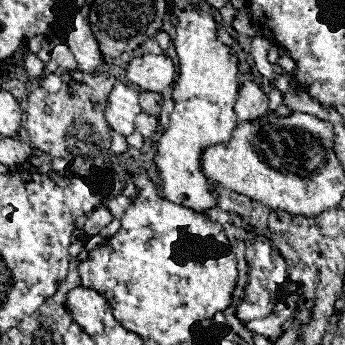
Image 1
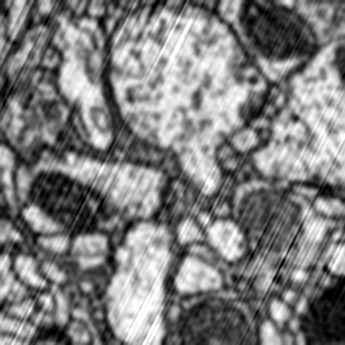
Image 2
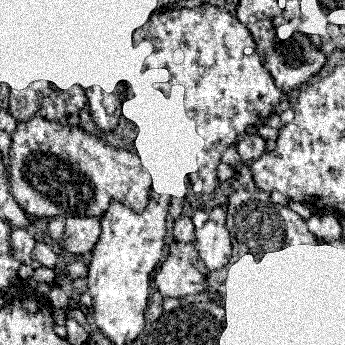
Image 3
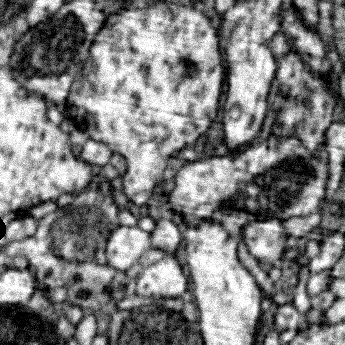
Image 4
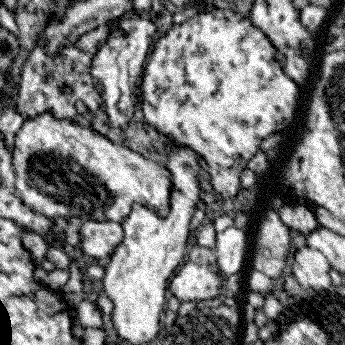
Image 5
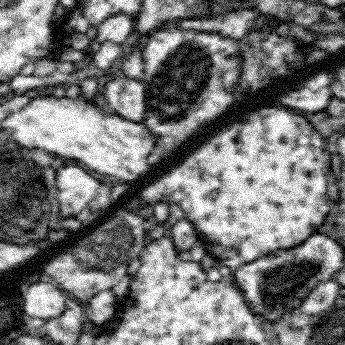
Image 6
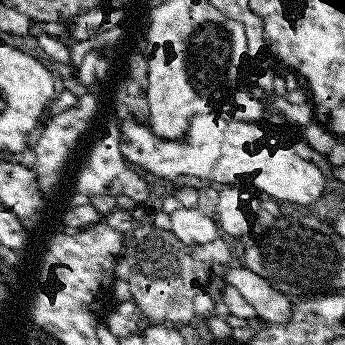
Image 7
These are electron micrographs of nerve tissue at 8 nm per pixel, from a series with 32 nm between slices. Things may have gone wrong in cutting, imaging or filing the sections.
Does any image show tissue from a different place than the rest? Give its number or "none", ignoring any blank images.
none

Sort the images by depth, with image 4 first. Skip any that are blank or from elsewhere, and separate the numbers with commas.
4, 2, 6, 3, 5, 7, 1

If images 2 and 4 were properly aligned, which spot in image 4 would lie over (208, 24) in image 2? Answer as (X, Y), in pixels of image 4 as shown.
(115, 31)

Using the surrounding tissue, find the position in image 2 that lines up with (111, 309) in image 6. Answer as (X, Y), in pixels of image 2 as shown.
(330, 196)

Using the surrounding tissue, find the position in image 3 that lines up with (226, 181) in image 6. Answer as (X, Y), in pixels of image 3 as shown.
(197, 106)

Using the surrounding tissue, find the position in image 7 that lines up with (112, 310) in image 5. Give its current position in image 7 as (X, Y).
(307, 157)

